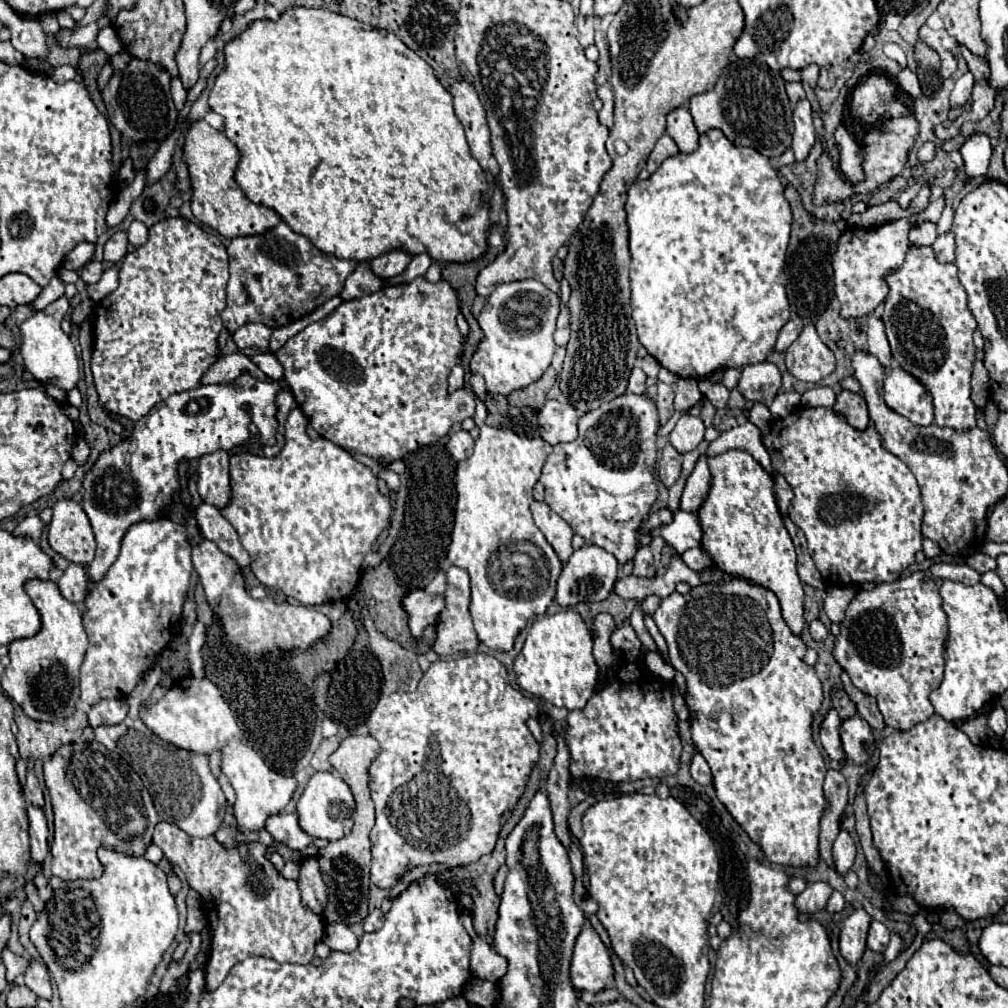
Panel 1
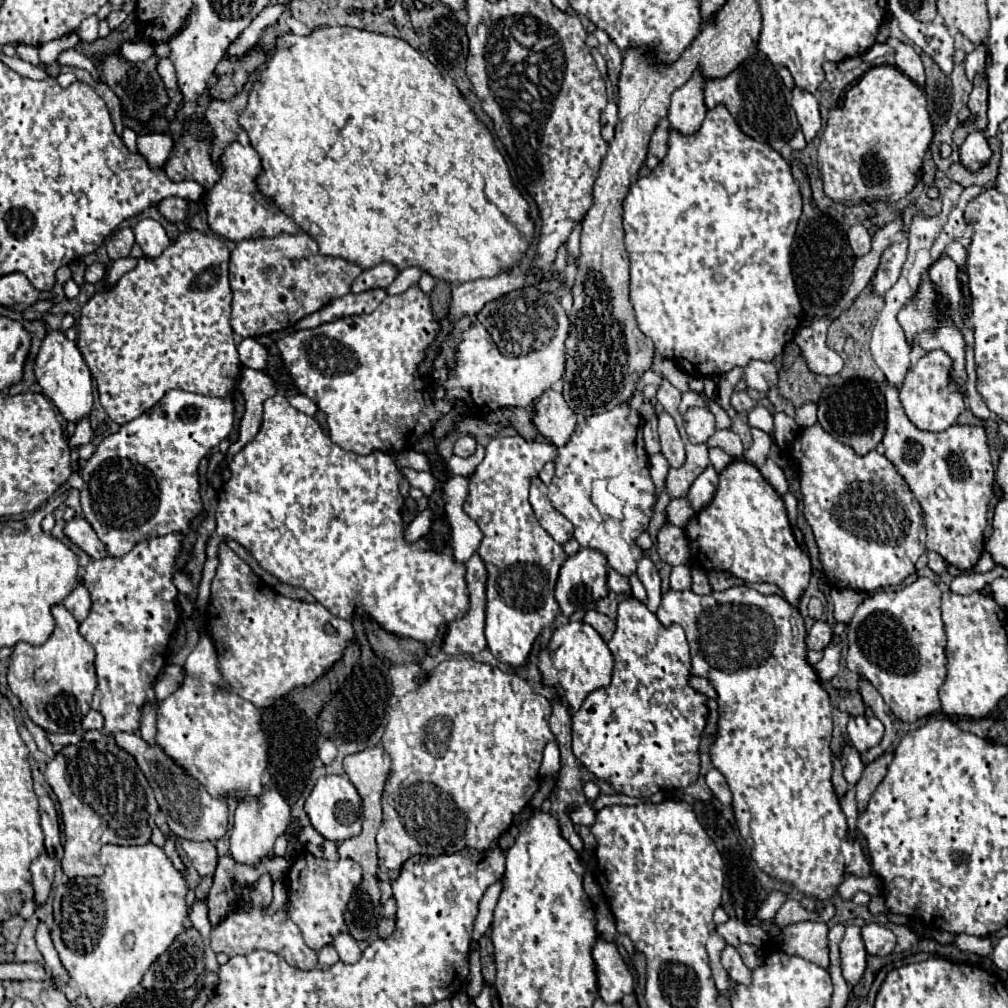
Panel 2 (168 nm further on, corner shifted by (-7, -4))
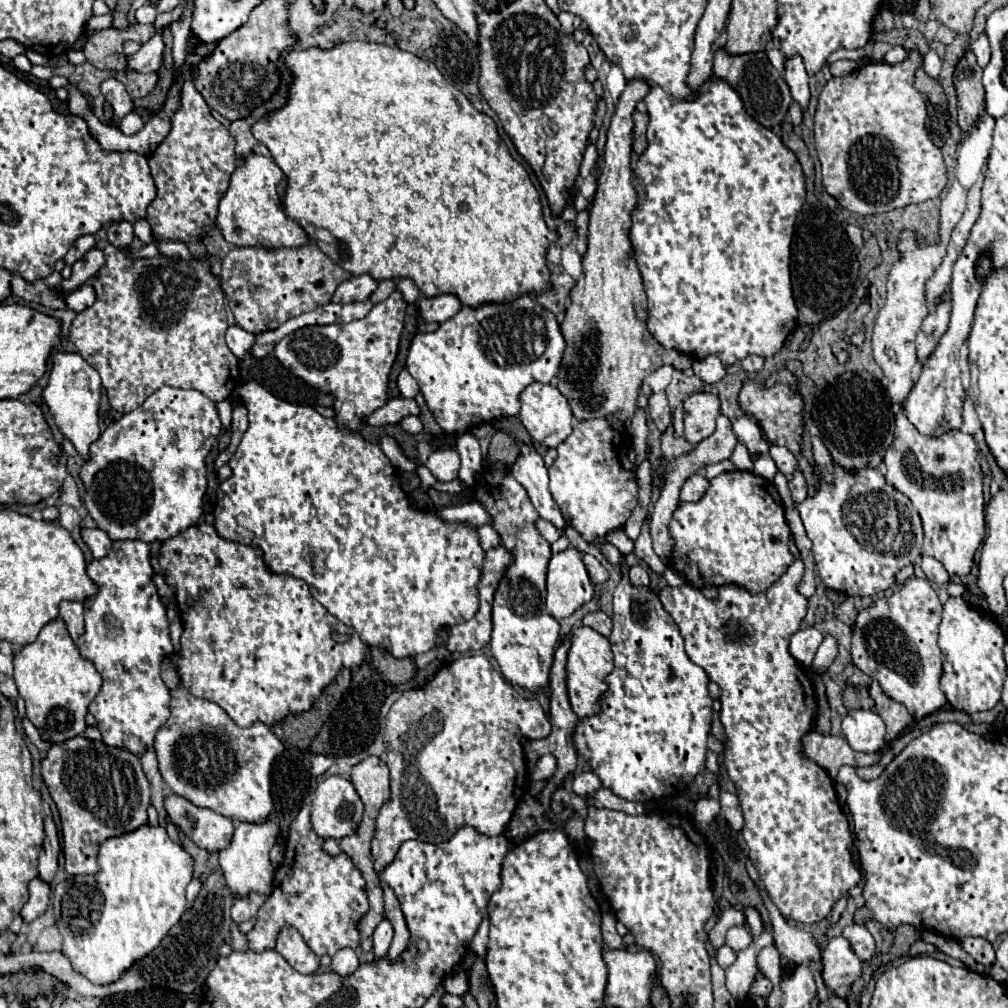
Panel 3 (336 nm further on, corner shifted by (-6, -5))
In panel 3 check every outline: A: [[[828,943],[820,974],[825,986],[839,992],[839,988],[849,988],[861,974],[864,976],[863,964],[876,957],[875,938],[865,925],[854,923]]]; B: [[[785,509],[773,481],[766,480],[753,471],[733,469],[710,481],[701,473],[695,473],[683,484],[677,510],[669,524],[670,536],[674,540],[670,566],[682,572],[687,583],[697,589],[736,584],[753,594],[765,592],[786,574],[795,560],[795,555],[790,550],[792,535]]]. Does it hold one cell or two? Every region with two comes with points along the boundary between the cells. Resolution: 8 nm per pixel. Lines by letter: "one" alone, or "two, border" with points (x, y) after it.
A: two, border (843, 935), (849, 946), (863, 963)
B: two, border (710, 481), (697, 501), (678, 503)

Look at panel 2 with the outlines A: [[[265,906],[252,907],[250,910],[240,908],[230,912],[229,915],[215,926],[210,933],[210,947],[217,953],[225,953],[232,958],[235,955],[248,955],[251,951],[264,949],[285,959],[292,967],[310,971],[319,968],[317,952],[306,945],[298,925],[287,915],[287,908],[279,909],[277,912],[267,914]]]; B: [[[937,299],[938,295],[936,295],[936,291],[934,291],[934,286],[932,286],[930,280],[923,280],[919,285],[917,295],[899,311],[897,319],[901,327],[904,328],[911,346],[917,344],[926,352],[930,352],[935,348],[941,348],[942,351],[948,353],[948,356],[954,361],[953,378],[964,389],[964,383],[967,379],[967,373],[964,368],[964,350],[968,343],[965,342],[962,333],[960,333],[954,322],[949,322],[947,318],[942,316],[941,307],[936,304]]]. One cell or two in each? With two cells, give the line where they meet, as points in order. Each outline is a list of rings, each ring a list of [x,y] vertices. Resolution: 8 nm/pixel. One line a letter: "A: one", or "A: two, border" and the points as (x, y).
A: one
B: one

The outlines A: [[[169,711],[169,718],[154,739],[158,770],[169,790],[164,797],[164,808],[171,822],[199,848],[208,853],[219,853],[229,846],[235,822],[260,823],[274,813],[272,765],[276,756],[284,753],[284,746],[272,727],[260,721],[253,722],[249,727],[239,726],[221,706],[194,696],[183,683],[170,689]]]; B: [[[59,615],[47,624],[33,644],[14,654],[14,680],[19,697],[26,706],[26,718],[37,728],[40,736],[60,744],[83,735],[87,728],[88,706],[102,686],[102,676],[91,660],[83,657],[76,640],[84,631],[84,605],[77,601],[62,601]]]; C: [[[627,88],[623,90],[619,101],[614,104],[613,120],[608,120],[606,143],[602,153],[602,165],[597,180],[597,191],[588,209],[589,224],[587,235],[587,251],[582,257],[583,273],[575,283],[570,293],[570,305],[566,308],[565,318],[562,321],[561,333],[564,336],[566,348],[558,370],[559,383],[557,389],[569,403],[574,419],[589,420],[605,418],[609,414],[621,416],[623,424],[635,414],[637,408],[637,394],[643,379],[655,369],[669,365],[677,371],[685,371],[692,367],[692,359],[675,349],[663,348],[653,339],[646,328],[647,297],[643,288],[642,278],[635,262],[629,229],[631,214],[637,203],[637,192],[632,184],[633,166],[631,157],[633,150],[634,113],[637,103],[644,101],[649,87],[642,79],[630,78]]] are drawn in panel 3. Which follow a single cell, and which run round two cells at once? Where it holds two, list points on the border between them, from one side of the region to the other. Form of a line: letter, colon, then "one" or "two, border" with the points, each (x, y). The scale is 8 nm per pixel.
A: two, border (169, 792), (183, 795), (196, 805), (221, 813), (234, 822)
B: two, border (58, 617), (64, 622), (68, 634), (75, 641)
C: one

